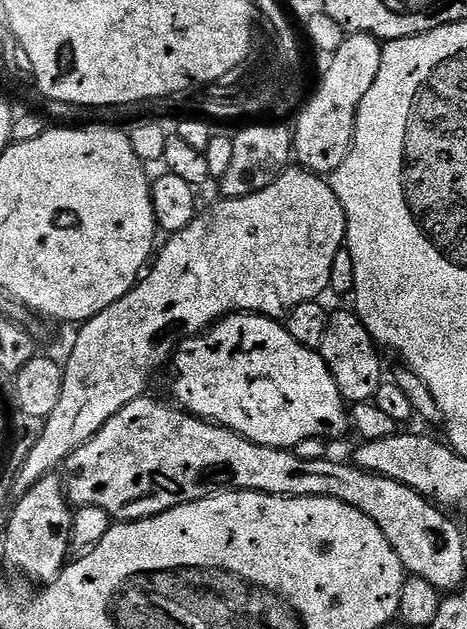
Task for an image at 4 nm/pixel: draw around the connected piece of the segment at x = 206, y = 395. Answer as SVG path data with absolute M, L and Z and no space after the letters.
M256 314L227 316L200 338L190 339L184 351L175 360L177 381L173 384L172 399L202 420L230 428L256 444L286 450L293 450L305 439L330 438L350 431L351 416L346 401L342 400L320 351L295 342L288 327L276 319Z

